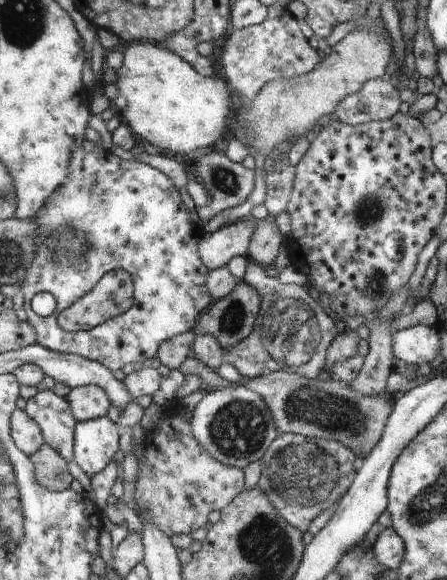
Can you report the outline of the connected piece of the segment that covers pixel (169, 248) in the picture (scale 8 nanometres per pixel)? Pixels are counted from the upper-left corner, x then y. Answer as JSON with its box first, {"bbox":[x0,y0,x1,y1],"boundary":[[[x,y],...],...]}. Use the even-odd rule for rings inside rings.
{"bbox":[18,147,210,371],"boundary":[[[84,147],[78,148],[73,153],[72,167],[69,169],[69,177],[65,181],[65,184],[61,188],[58,188],[53,193],[52,200],[45,205],[42,211],[38,212],[37,223],[41,226],[40,233],[40,244],[37,245],[36,260],[34,260],[33,267],[30,268],[28,276],[25,277],[25,281],[20,283],[18,289],[20,289],[25,296],[24,308],[27,311],[28,322],[30,322],[38,331],[39,343],[47,347],[48,349],[54,350],[55,352],[62,352],[65,354],[78,354],[88,359],[100,362],[106,365],[112,371],[120,371],[124,369],[128,363],[135,363],[138,366],[145,366],[150,363],[152,359],[159,357],[161,351],[161,345],[176,336],[192,332],[197,327],[198,320],[200,319],[202,312],[205,312],[210,305],[210,294],[207,287],[204,287],[206,283],[206,275],[208,273],[208,266],[202,261],[201,254],[201,241],[203,236],[203,227],[199,224],[192,223],[192,211],[184,204],[184,199],[180,194],[180,189],[174,185],[174,181],[170,180],[170,176],[166,175],[144,162],[138,160],[126,160],[122,159],[114,153],[109,153],[106,149],[100,147],[95,148],[93,151],[86,151]],[[112,270],[126,270],[129,271],[135,279],[135,304],[132,309],[129,309],[124,315],[115,317],[98,327],[84,330],[81,332],[72,333],[66,331],[59,324],[60,314],[72,307],[77,301],[80,301],[83,297],[86,297],[98,284],[101,283],[104,276]],[[42,291],[48,291],[52,293],[57,300],[58,306],[54,311],[52,317],[43,317],[38,315],[34,309],[32,309],[32,299],[42,293]]]}

